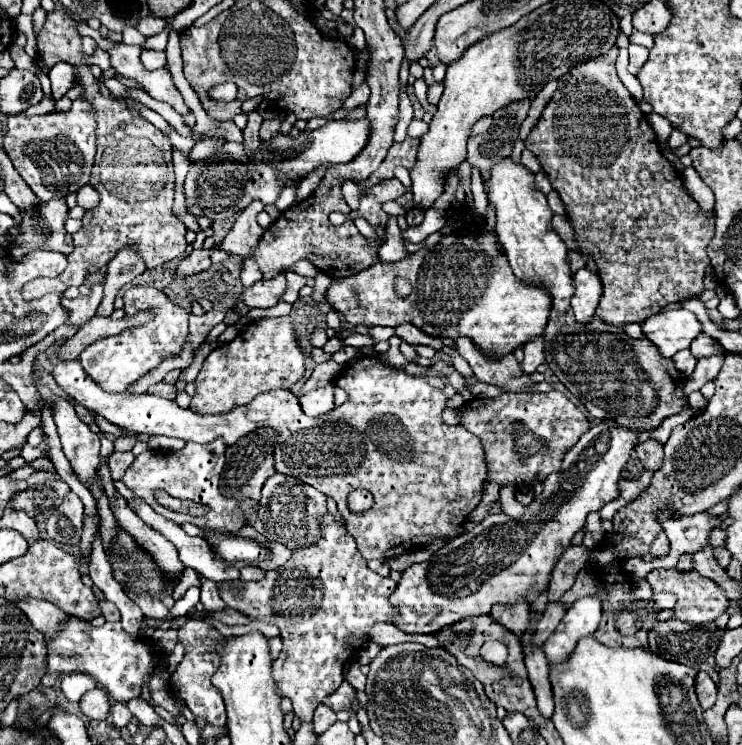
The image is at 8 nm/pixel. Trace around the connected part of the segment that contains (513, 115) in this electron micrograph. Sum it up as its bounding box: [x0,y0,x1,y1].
[466,98,532,174]

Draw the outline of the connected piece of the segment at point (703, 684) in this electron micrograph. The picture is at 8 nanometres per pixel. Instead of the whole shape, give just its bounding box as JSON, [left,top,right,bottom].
[696,672,716,710]

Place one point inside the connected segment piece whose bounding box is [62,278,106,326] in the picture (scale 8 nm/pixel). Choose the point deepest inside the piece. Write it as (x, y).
(81, 309)

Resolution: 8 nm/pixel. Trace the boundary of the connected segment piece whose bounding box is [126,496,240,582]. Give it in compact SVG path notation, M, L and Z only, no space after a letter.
M134 496L126 502L132 508L132 512L138 514L140 520L144 520L150 528L160 532L166 540L170 540L176 546L178 558L182 560L184 566L194 568L196 572L200 572L202 576L206 576L214 582L236 580L240 576L238 566L220 564L220 560L216 560L216 556L212 556L208 552L208 544L204 544L204 538L188 536L178 524L174 524L172 520L166 520L164 516L156 514L140 496Z

